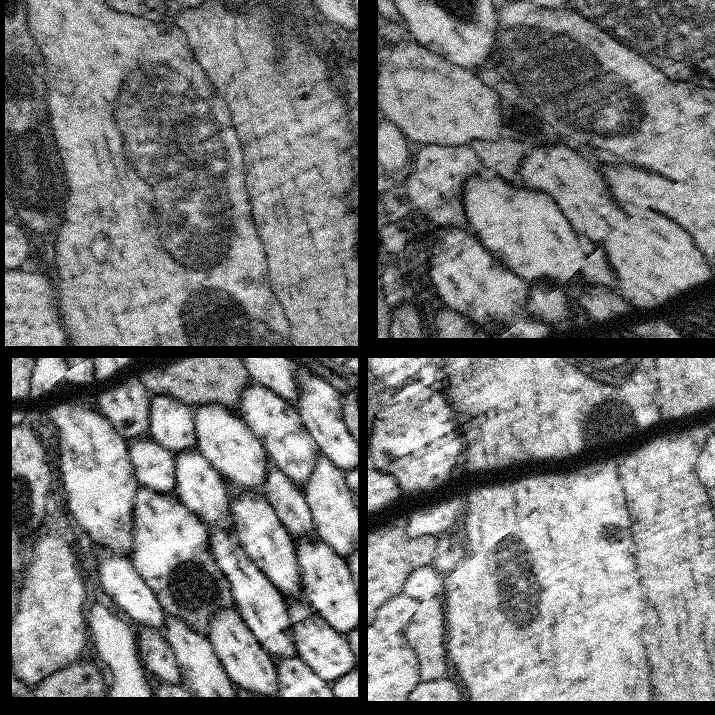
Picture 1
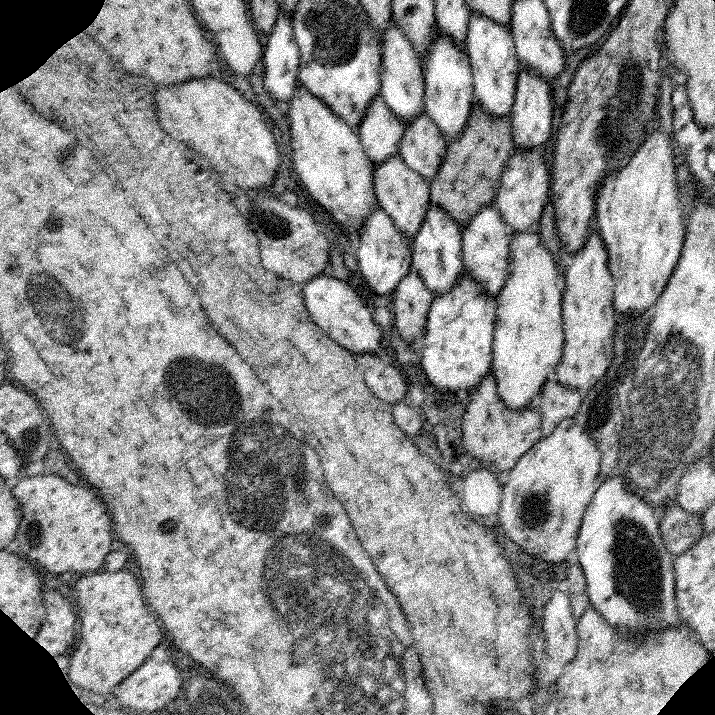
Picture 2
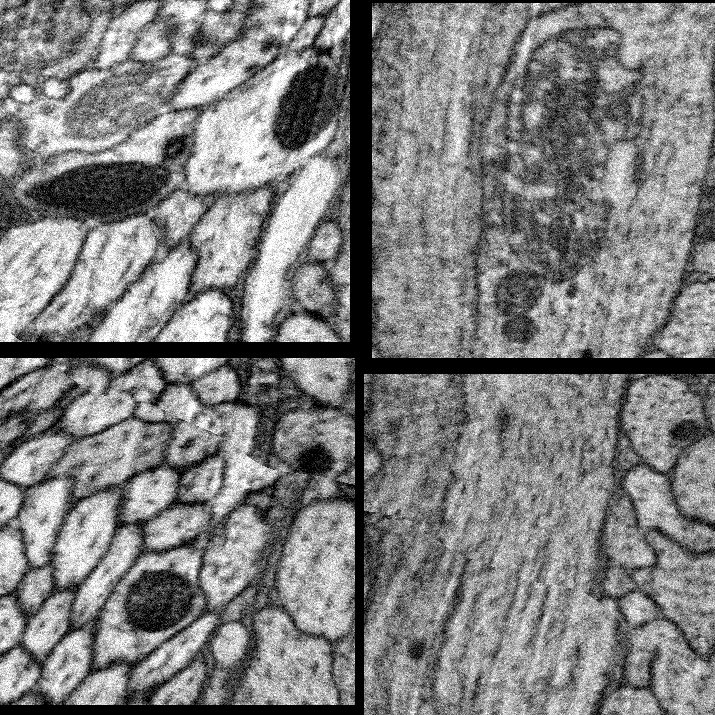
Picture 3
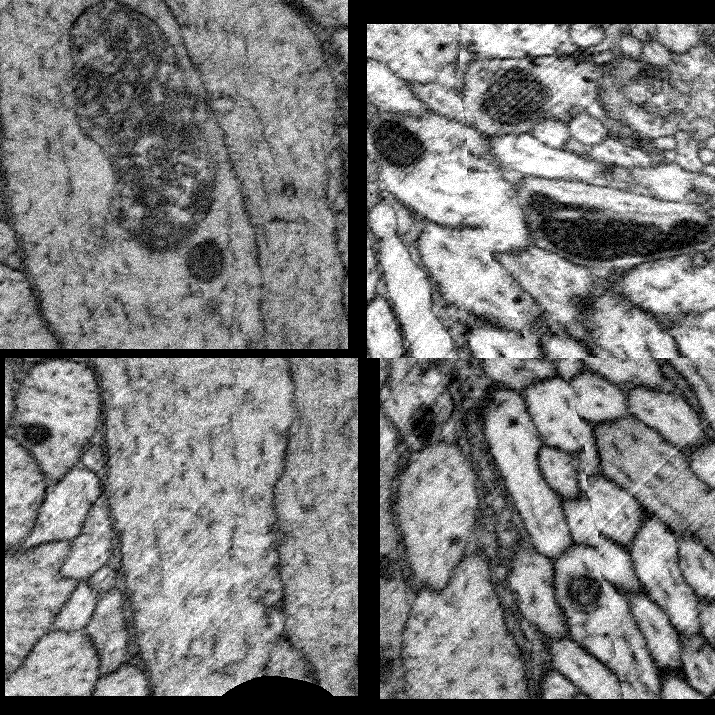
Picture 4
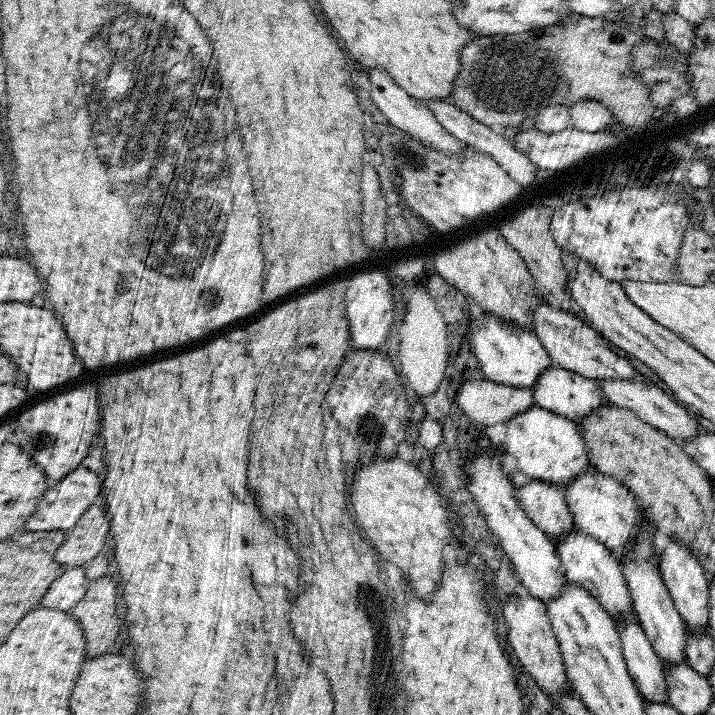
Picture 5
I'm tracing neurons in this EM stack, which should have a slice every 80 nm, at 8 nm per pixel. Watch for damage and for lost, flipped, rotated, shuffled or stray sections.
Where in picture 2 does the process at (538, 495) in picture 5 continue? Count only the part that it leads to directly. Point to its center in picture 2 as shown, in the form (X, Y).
(403, 195)

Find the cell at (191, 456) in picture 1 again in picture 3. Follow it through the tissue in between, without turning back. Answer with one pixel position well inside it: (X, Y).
(128, 543)

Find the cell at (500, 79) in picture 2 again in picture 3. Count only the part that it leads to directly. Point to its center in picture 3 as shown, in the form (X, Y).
(46, 503)

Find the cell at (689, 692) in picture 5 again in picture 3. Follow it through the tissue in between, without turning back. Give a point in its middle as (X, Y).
(50, 624)

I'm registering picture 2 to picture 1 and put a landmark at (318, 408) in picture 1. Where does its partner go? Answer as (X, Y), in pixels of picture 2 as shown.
(540, 66)

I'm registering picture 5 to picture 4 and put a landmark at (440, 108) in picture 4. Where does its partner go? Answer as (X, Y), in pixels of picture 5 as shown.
(440, 120)

